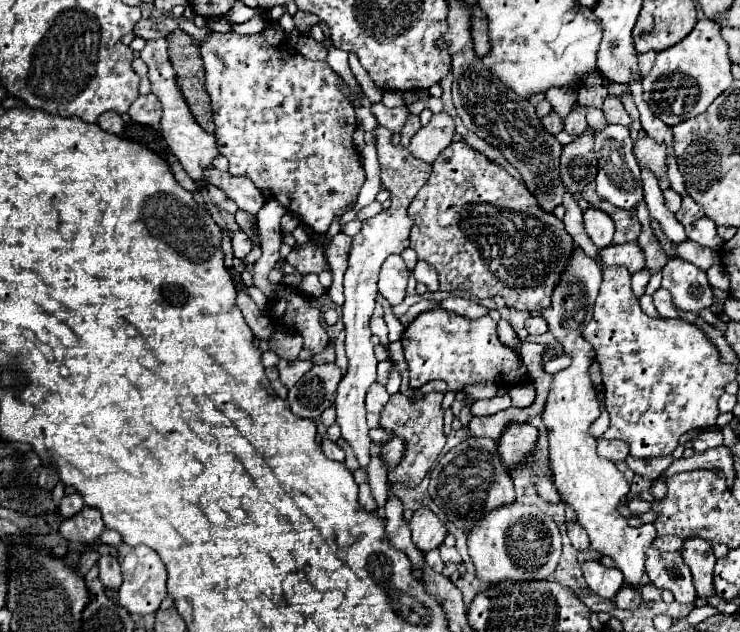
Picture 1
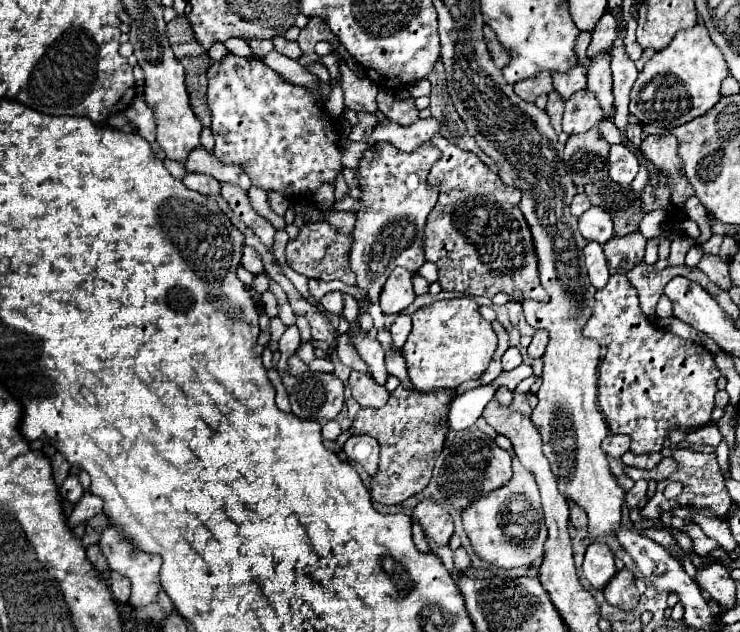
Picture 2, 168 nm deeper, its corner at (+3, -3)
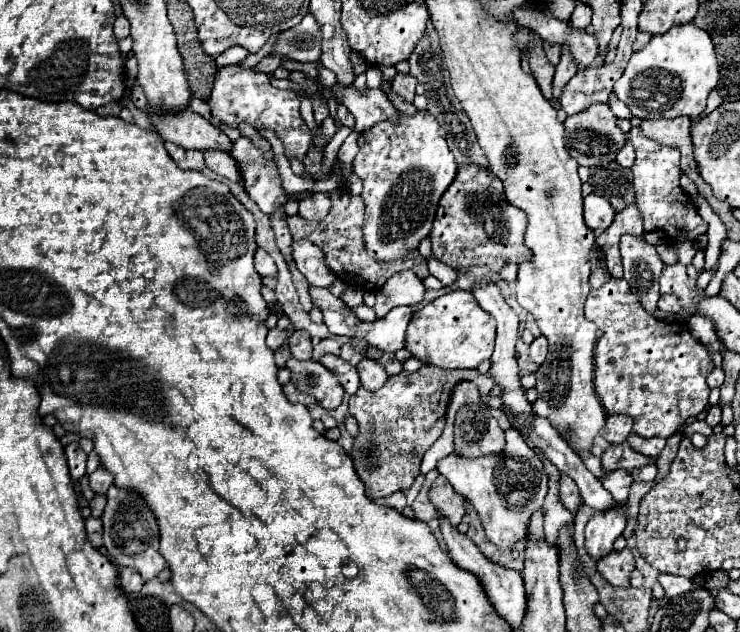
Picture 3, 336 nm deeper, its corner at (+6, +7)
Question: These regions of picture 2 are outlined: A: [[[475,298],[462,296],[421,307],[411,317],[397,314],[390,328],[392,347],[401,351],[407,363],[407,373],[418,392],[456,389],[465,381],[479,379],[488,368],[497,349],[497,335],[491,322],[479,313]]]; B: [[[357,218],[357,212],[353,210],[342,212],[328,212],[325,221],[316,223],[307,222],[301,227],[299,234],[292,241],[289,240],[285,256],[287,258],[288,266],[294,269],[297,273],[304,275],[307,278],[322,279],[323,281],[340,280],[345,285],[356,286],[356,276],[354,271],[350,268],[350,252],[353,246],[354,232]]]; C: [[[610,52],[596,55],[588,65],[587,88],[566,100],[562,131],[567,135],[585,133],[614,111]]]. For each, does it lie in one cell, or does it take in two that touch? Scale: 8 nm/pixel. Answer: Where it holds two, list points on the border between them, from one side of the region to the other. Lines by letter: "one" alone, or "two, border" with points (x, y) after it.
A: two, border (412, 316), (411, 328), (400, 348), (401, 350)
B: two, border (325, 221), (344, 234), (352, 232)
C: two, border (586, 89), (599, 101), (599, 105), (606, 116)

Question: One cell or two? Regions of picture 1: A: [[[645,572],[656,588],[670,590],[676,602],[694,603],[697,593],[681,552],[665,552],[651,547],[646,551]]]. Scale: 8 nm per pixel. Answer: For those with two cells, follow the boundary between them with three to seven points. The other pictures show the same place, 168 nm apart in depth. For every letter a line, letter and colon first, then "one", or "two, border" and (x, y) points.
A: one

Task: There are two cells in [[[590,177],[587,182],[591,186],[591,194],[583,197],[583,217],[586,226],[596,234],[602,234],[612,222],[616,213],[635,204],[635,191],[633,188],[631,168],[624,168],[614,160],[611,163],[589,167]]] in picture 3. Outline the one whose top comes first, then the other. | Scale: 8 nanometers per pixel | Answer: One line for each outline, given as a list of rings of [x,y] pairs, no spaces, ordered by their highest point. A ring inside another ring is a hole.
[[[614,160],[611,163],[589,167],[591,194],[605,197],[615,213],[635,204],[631,168],[624,168]]]
[[[595,194],[583,197],[583,217],[586,226],[596,234],[602,234],[612,222],[616,213],[608,199]]]

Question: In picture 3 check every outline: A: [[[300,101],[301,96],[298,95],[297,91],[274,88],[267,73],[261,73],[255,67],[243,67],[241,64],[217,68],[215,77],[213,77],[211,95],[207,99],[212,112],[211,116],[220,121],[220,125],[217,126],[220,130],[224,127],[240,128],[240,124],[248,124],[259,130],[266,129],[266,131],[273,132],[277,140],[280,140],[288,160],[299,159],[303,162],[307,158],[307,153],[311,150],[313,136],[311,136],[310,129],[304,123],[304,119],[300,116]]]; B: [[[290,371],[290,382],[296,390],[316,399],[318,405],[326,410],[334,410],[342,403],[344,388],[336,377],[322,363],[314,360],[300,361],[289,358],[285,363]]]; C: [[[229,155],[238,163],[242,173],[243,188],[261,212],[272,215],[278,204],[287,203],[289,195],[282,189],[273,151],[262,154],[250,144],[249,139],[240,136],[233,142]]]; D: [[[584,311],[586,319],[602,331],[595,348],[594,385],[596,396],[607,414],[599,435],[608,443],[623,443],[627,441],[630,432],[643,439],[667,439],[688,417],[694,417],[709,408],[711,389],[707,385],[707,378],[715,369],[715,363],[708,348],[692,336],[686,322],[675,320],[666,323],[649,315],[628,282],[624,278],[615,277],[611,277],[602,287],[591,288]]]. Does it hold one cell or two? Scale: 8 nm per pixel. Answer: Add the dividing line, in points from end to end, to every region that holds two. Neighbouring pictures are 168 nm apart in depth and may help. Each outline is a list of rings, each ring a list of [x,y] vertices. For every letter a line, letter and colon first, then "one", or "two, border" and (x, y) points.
A: one
B: one
C: one
D: two, border (607, 415), (627, 414), (632, 420), (631, 429), (633, 431)

